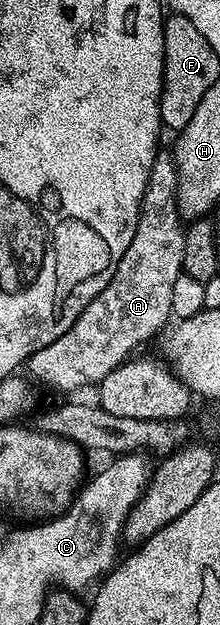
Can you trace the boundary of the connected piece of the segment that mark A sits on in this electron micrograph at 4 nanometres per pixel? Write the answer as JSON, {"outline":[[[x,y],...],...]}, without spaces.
{"outline":[[[158,152],[154,165],[150,169],[150,177],[143,192],[142,207],[138,217],[137,231],[133,242],[129,243],[113,278],[106,284],[105,290],[94,297],[82,311],[81,315],[61,335],[60,339],[49,343],[30,357],[26,364],[28,376],[59,391],[73,391],[87,385],[97,385],[103,381],[109,371],[116,369],[132,354],[133,349],[155,336],[168,324],[168,317],[173,307],[177,281],[182,276],[184,261],[184,239],[186,232],[176,199],[176,187],[179,175],[176,171],[174,156]]]}

